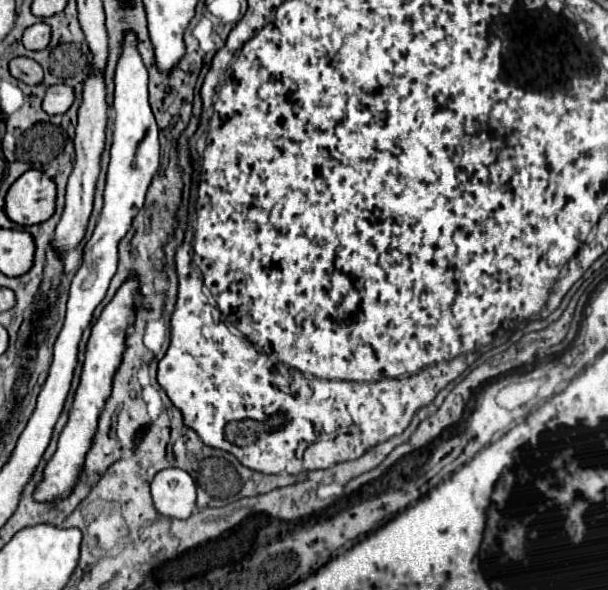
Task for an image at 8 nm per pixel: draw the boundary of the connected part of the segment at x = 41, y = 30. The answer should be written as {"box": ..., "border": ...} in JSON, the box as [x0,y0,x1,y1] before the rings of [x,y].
{"box":[22,23,50,51],"border":[[[36,23],[36,25],[28,27],[22,35],[22,43],[30,51],[46,49],[50,43],[50,27],[46,23]]]}

